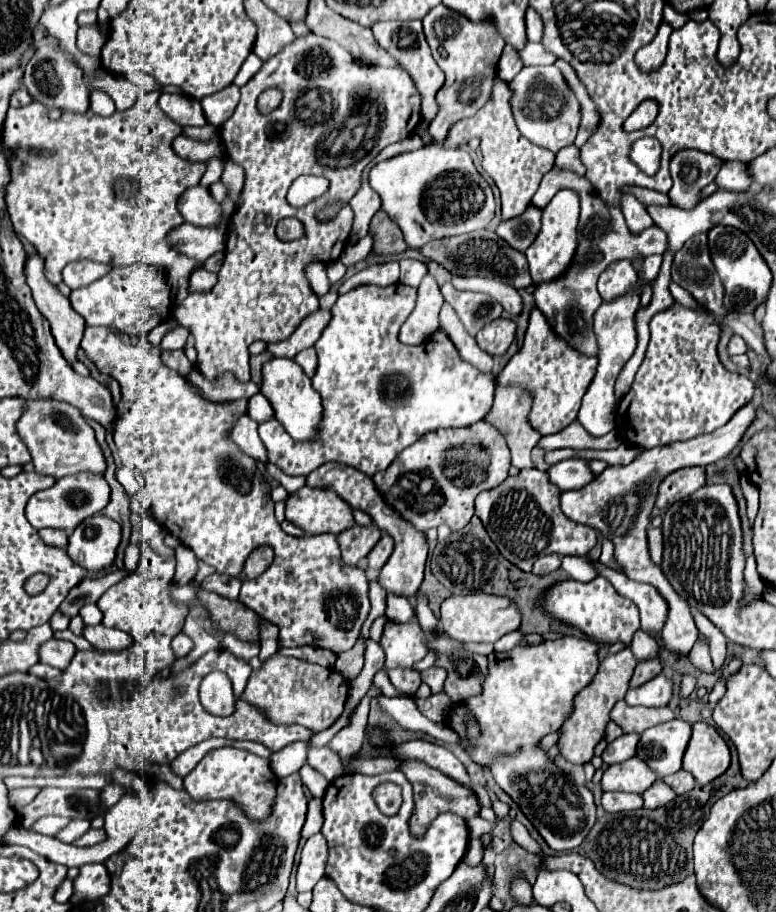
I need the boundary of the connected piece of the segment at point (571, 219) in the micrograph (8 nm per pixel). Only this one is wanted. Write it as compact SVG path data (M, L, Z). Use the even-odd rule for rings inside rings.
M569 188L559 190L553 196L553 200L543 208L541 232L525 252L529 260L533 284L541 280L553 280L555 276L565 272L565 266L569 266L573 252L577 248L577 220L579 220L579 198L575 196L575 190L569 190Z

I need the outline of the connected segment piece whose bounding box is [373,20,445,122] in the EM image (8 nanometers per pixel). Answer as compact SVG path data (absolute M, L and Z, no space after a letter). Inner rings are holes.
M409 20L409 22L377 22L373 24L373 36L379 42L381 48L385 48L395 60L397 64L411 76L411 80L417 86L417 92L421 94L421 114L427 122L433 120L433 116L437 114L437 104L435 104L435 94L437 90L443 86L445 76L441 72L441 68L437 66L437 62L431 56L431 50L425 42L425 34L421 28L421 20Z

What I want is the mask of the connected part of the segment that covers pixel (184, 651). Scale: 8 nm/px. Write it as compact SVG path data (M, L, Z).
M181 632L181 634L177 634L177 636L173 638L171 646L173 646L175 656L177 656L177 658L181 658L181 656L187 656L187 654L189 654L189 650L193 648L193 642L189 640L189 636L185 636L185 634Z

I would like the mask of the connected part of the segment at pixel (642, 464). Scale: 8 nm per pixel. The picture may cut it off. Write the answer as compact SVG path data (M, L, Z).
M747 402L739 412L733 414L733 418L725 426L717 428L717 432L711 432L707 436L699 436L699 438L693 438L693 440L687 440L687 442L677 442L677 444L645 450L645 452L637 454L631 464L607 466L591 484L587 484L581 490L561 492L561 498L559 498L561 510L565 512L565 516L595 528L597 532L601 532L603 536L613 540L613 544L615 544L613 558L623 568L623 574L627 578L653 584L661 592L661 596L665 596L665 600L671 606L669 606L669 620L665 622L661 636L663 636L665 648L669 652L679 654L679 656L689 654L689 650L695 644L699 630L693 622L689 604L685 604L673 592L673 588L671 588L669 580L663 576L661 568L655 566L649 558L645 530L647 530L647 524L649 524L649 514L653 510L653 496L657 496L657 484L669 472L673 472L677 468L685 468L685 466L707 466L711 462L725 458L725 454L729 454L741 442L747 428L753 424L755 412L757 412L757 406L753 402Z

